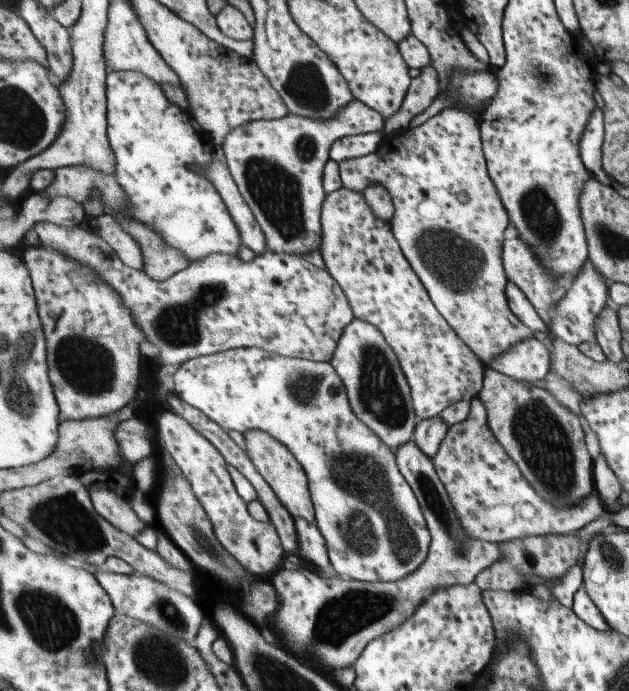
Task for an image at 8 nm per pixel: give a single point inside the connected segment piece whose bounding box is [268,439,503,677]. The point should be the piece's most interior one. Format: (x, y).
(327, 623)

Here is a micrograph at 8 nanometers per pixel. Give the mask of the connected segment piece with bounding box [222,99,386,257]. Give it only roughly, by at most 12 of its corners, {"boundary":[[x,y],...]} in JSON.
{"boundary":[[355,99],[331,120],[289,113],[222,147],[268,251],[323,246],[335,141],[382,134]]}

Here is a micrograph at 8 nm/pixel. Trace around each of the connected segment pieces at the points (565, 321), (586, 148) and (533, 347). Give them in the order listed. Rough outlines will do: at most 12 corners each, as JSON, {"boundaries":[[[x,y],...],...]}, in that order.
{"boundaries":[[[588,259],[551,316],[554,338],[595,342],[611,302],[607,276]],[[597,108],[582,138],[581,153],[591,175],[611,186],[603,164],[605,116]],[[530,338],[489,366],[532,383],[551,371],[551,351]]]}

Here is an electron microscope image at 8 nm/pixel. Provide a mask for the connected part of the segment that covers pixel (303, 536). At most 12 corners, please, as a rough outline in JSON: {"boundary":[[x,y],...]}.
{"boundary":[[296,522],[305,560],[331,564],[327,543],[317,522]]}

